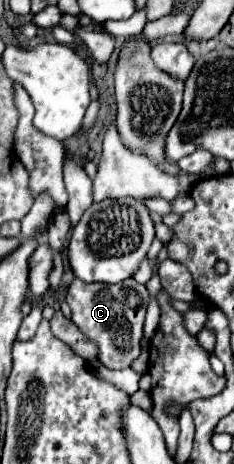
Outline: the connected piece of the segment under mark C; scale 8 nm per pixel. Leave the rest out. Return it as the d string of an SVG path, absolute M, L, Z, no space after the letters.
M75 278L65 296L71 308L71 322L99 346L99 362L109 370L125 370L139 356L139 342L143 336L145 312L149 306L149 292L143 284L127 278L117 284L83 282Z

